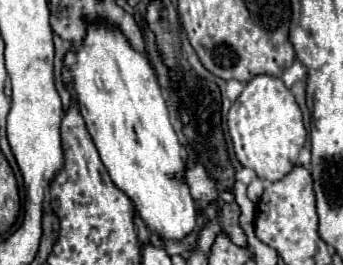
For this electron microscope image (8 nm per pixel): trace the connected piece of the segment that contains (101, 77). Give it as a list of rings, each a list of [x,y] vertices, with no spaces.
[[[90,24],[82,50],[66,54],[62,76],[64,82],[72,84],[72,94],[78,100],[80,112],[86,120],[86,128],[100,152],[100,158],[112,182],[128,194],[152,234],[160,236],[162,240],[184,240],[196,228],[196,206],[190,188],[184,182],[186,162],[182,144],[170,124],[170,114],[150,62],[142,54],[132,50],[128,40],[116,26],[106,28],[102,24]]]

